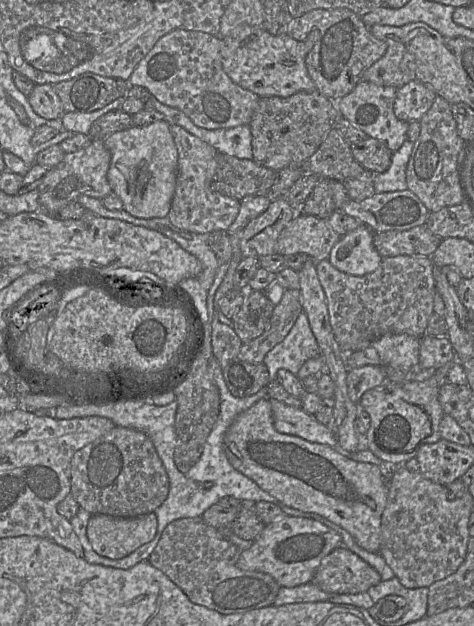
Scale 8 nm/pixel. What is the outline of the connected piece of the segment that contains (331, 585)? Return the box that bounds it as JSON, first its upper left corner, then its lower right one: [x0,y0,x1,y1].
[312,546,382,595]

